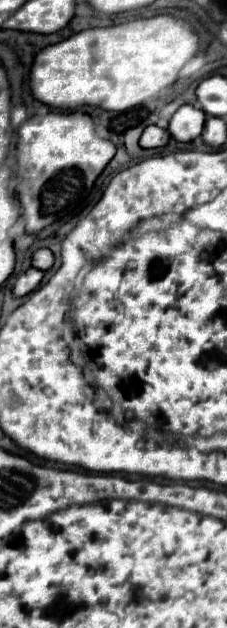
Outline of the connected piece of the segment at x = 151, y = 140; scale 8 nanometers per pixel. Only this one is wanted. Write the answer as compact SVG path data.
M150 125L142 137L140 137L140 145L144 149L154 149L154 147L164 147L170 141L170 133L166 129L160 129L156 125Z

